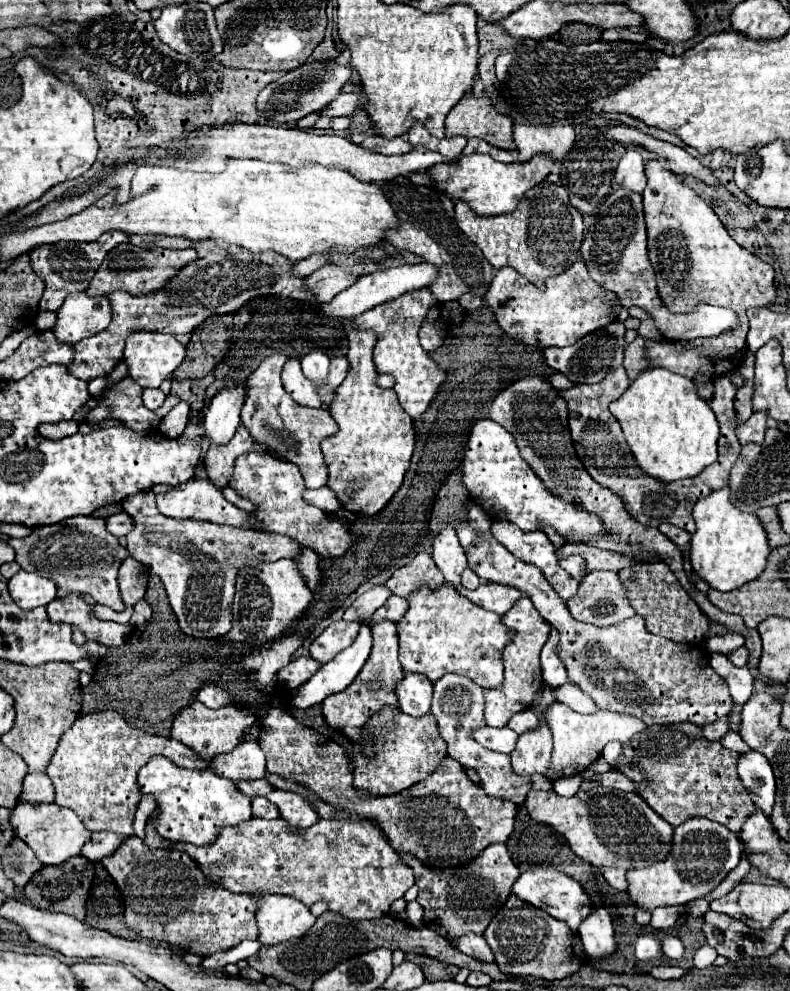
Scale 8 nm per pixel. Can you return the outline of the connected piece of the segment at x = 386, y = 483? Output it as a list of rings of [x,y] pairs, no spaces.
[[[352,318],[342,320],[348,336],[350,372],[338,386],[338,396],[332,406],[332,416],[338,422],[338,432],[322,442],[322,452],[328,462],[328,486],[338,494],[340,502],[350,512],[372,516],[380,512],[402,486],[414,450],[414,426],[410,416],[398,404],[396,392],[376,384],[378,372],[372,362],[372,350],[378,342],[372,330],[356,328]]]

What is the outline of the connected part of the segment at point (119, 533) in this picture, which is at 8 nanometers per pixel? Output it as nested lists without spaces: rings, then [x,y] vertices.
[[[120,512],[120,514],[108,516],[106,526],[108,526],[108,532],[112,532],[112,536],[122,538],[124,532],[128,532],[132,528],[132,518],[126,512]]]

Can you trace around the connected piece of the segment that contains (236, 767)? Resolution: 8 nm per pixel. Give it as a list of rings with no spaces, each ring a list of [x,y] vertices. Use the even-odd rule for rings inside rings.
[[[250,740],[250,742],[238,744],[232,752],[224,756],[214,756],[210,762],[210,770],[234,782],[264,778],[266,776],[264,752],[258,740]]]

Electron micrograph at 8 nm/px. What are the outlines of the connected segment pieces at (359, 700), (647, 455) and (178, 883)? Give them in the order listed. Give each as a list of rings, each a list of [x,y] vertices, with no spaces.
[[[382,620],[378,624],[372,626],[372,634],[374,634],[374,646],[372,646],[372,654],[368,658],[368,662],[364,664],[364,668],[360,670],[360,674],[356,676],[356,680],[344,690],[344,692],[336,692],[332,696],[328,696],[322,706],[324,706],[324,718],[326,724],[344,732],[348,738],[360,738],[362,732],[360,728],[364,726],[364,722],[376,714],[384,704],[390,706],[398,706],[396,702],[396,694],[394,694],[394,684],[404,676],[402,666],[398,662],[398,632],[396,632],[396,624],[390,620]]]
[[[666,368],[642,370],[630,388],[610,404],[610,412],[620,422],[638,466],[648,476],[664,482],[690,478],[718,458],[718,420],[690,378]]]
[[[130,836],[116,854],[102,860],[104,868],[110,872],[114,882],[118,884],[122,898],[124,898],[124,918],[126,926],[140,934],[142,938],[150,940],[164,940],[168,944],[174,944],[190,954],[198,956],[210,956],[220,950],[234,948],[242,940],[256,940],[258,938],[258,926],[256,926],[256,908],[258,900],[252,894],[234,894],[212,880],[208,880],[200,866],[184,852],[168,850],[168,848],[148,848],[146,842],[138,836]]]

